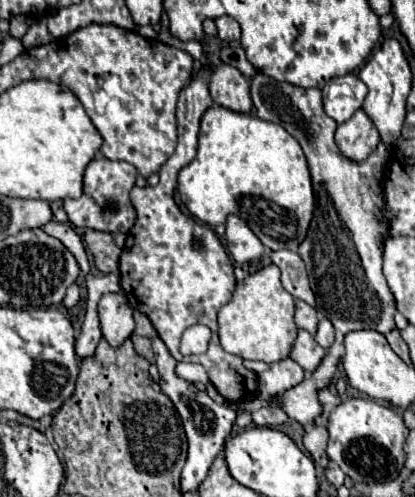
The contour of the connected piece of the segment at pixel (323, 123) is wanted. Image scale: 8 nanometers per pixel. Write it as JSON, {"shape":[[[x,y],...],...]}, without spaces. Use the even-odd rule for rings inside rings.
{"shape":[[[257,74],[251,80],[251,100],[259,118],[281,124],[291,136],[295,136],[295,140],[299,140],[311,168],[315,212],[309,232],[303,244],[299,244],[297,254],[307,266],[311,290],[315,292],[315,306],[325,318],[333,322],[337,334],[319,368],[307,380],[265,400],[267,406],[279,406],[293,422],[307,426],[323,412],[317,394],[329,388],[333,382],[337,364],[345,352],[345,334],[353,330],[377,330],[387,334],[395,328],[395,298],[381,270],[387,224],[379,222],[377,218],[377,212],[383,206],[381,178],[385,158],[389,156],[389,146],[379,144],[377,150],[363,162],[345,158],[335,144],[337,122],[325,114],[319,88],[299,88],[277,80],[273,80],[271,86],[269,76]]]}

